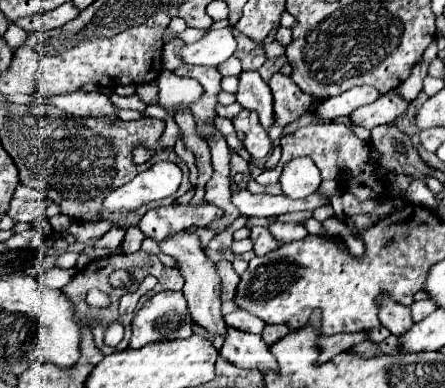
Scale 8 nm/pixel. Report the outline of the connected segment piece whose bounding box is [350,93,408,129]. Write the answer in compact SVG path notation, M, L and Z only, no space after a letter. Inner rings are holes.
M386 93L386 95L380 95L378 101L366 105L366 107L358 107L358 111L350 113L350 121L354 125L374 129L378 125L392 123L396 117L406 113L406 107L408 107L408 103L404 99L400 99L396 93Z

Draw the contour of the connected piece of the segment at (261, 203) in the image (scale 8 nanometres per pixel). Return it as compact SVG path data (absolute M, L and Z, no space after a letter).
M240 189L232 193L232 203L246 217L272 217L292 211L314 211L322 205L328 205L328 197L314 193L306 199L290 199L286 195L254 195L246 189Z

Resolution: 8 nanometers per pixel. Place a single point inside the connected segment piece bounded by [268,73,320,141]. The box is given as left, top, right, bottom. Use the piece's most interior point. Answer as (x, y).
(289, 103)

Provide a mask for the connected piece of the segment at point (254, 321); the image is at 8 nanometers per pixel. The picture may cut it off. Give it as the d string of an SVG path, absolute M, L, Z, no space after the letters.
M242 309L228 313L224 319L226 319L228 327L234 327L234 329L240 329L246 333L262 333L262 329L266 325L266 323L262 323L262 319L258 319L256 315L250 315Z

